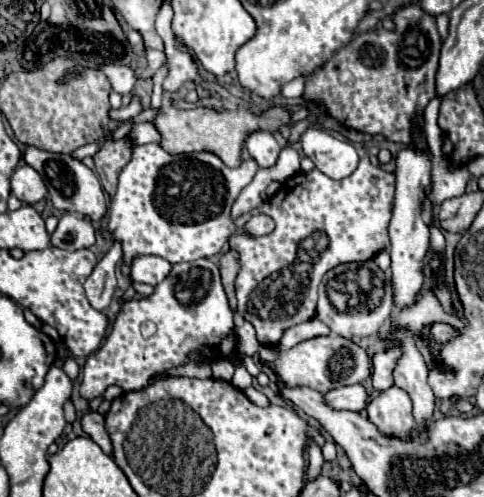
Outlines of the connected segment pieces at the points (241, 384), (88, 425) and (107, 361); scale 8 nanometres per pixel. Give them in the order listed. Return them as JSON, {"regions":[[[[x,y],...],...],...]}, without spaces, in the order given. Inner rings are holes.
{"regions":[[[[236,365],[234,385],[236,385],[238,389],[246,389],[246,387],[250,387],[250,385],[252,385],[252,377],[250,377],[250,373],[248,373],[242,365]]],[[[88,413],[82,417],[82,429],[100,445],[100,449],[112,457],[112,441],[108,439],[106,427],[104,427],[104,417],[100,413]]],[[[210,259],[176,263],[172,273],[156,285],[154,295],[140,301],[132,299],[122,305],[104,345],[92,353],[84,365],[80,395],[92,401],[110,385],[128,385],[128,391],[140,391],[154,373],[188,363],[188,353],[194,349],[202,351],[208,359],[232,359],[236,351],[232,331],[234,313],[220,283],[218,265]],[[146,321],[156,325],[156,333],[150,337],[142,335],[142,325]]]]}

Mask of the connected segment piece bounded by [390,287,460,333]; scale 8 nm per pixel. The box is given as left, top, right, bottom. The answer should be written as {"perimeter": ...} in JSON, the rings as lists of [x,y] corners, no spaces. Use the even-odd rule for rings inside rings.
{"perimeter":[[[434,287],[428,289],[428,291],[422,295],[422,299],[420,299],[412,309],[396,311],[396,313],[392,313],[390,319],[392,319],[392,321],[390,321],[392,325],[404,325],[404,327],[412,329],[414,333],[420,331],[424,325],[430,325],[430,323],[436,323],[436,321],[450,323],[450,325],[454,325],[454,327],[460,325],[460,321],[458,321],[456,317],[448,315],[448,313],[442,309],[442,305],[440,305],[440,301],[438,301],[438,297],[436,297],[436,293],[434,293]]]}

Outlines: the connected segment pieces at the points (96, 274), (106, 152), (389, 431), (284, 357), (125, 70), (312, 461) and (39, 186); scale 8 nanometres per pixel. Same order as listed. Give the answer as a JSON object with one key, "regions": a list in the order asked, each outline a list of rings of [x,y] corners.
{"regions":[[[[116,241],[112,249],[98,261],[92,275],[84,283],[86,297],[90,305],[98,311],[106,309],[112,301],[112,295],[116,289],[116,265],[120,259],[122,259],[122,249],[120,249],[120,243]]],[[[126,139],[104,141],[104,147],[94,155],[96,169],[102,181],[102,187],[108,195],[114,195],[116,181],[120,175],[120,169],[126,165],[126,155],[130,155],[130,147],[126,145]]],[[[396,385],[378,393],[368,403],[366,413],[368,413],[368,419],[386,435],[408,437],[414,427],[412,399],[404,389]]],[[[324,335],[316,339],[306,339],[304,343],[298,343],[288,351],[280,351],[278,359],[274,361],[274,369],[288,387],[304,385],[320,393],[328,393],[330,389],[356,385],[370,377],[370,357],[352,339],[344,339],[340,335]]],[[[104,65],[102,71],[110,79],[112,89],[116,93],[128,95],[132,91],[132,87],[136,85],[136,73],[134,73],[134,69],[126,67],[126,65]]],[[[311,444],[308,449],[309,456],[309,468],[307,480],[311,481],[318,477],[321,473],[322,465],[324,463],[324,458],[322,454],[322,448],[316,444]]],[[[22,165],[12,173],[10,189],[22,203],[28,205],[34,205],[46,197],[46,185],[42,177],[30,165]]]]}

